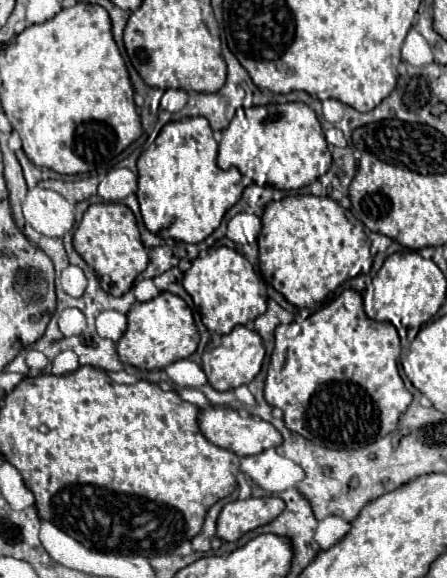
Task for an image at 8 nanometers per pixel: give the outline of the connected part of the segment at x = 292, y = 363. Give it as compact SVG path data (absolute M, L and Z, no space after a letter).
M344 290L336 300L310 314L302 324L292 322L276 328L274 358L268 366L264 398L270 406L284 412L286 428L306 440L334 450L362 448L396 430L400 414L410 406L412 394L398 374L400 338L392 324L374 322L366 316L362 296Z

